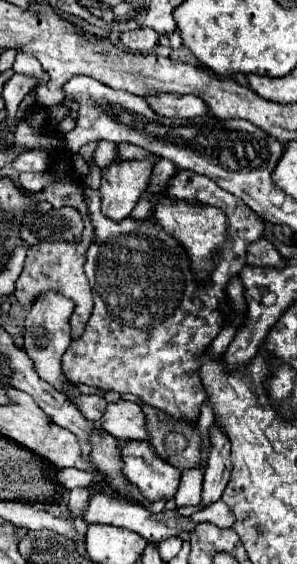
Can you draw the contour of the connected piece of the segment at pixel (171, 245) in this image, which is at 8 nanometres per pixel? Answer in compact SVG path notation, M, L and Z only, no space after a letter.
M190 169L178 171L170 181L166 195L174 201L188 201L198 205L212 205L224 211L226 215L226 241L218 247L220 251L214 255L214 269L210 277L202 283L192 273L190 259L184 247L166 233L152 215L146 219L130 219L112 221L100 213L100 191L90 187L82 189L82 195L88 205L88 213L94 225L94 239L86 253L84 273L90 281L94 295L94 311L86 323L86 331L80 339L72 341L62 357L62 373L74 385L90 385L100 391L116 391L120 395L134 395L146 405L154 405L174 417L186 417L188 421L198 421L200 405L206 399L206 389L200 381L200 355L214 341L214 337L222 329L220 303L226 301L226 285L228 279L234 277L246 265L246 249L250 243L258 241L264 231L264 221L238 197L220 189L210 177L198 175Z

